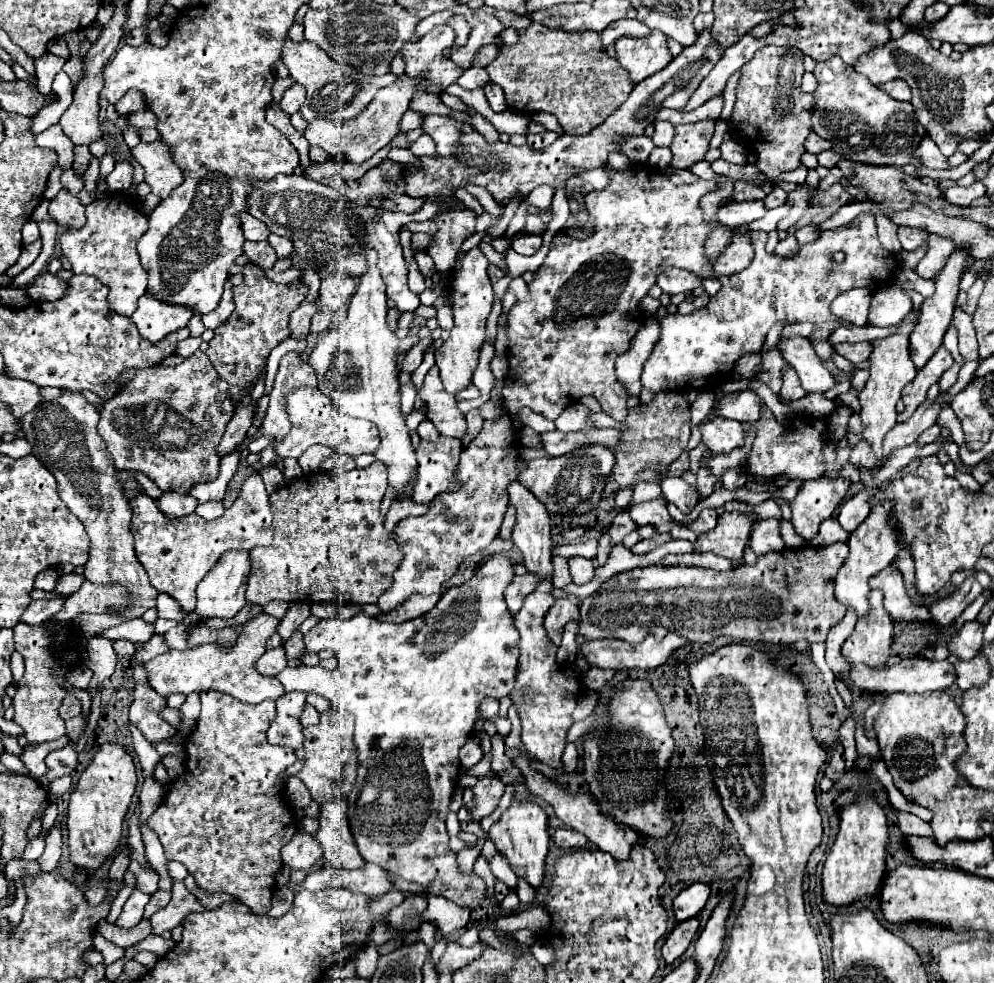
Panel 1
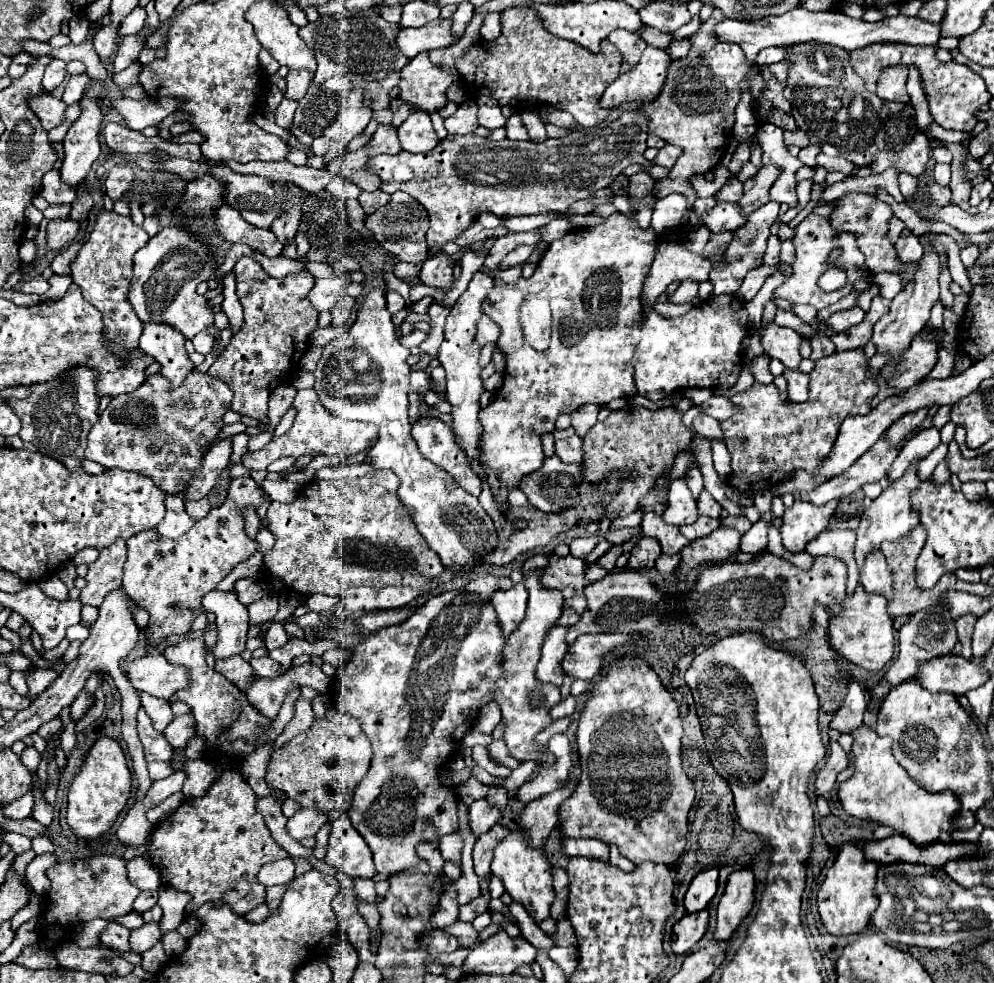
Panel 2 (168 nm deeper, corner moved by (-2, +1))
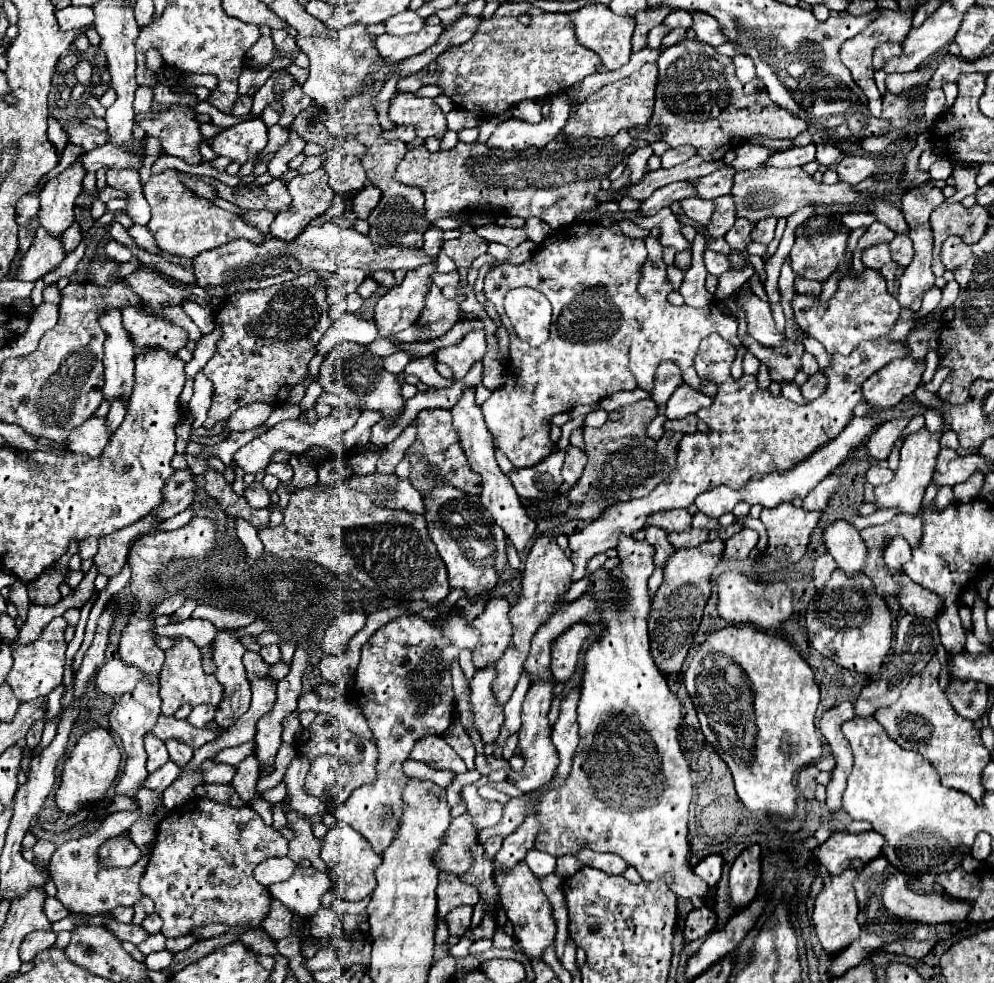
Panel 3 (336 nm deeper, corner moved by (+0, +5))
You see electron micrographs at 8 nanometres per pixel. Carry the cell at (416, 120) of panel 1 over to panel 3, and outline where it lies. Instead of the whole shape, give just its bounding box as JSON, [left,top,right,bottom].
[324,141,368,193]

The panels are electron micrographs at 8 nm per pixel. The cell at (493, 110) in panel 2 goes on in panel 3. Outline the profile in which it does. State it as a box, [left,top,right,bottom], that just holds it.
[486,93,568,151]

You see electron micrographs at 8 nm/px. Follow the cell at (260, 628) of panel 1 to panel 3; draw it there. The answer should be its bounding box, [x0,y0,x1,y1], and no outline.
[96,659,146,695]

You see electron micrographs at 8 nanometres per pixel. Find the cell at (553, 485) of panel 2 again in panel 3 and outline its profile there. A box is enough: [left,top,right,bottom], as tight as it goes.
[510,451,564,501]

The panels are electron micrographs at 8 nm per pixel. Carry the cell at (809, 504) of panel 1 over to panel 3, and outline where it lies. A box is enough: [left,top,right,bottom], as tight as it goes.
[760,503,822,571]

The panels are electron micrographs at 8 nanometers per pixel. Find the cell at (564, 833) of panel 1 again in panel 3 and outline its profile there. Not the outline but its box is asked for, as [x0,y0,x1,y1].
[574,847,626,875]

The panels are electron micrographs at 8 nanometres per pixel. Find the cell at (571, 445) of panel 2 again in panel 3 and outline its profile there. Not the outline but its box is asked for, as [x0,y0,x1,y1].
[562,445,586,485]

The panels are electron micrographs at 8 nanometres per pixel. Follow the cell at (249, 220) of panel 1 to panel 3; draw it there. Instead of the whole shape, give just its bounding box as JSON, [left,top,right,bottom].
[144,169,264,257]

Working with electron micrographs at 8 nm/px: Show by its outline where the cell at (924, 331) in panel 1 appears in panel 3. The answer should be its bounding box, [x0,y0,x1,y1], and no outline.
[862,353,924,409]

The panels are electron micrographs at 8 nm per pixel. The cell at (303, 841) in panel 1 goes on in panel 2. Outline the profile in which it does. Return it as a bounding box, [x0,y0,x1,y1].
[288,807,328,839]

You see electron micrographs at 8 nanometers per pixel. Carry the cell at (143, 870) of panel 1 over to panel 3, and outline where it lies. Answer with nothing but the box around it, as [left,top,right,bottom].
[132,895,154,925]

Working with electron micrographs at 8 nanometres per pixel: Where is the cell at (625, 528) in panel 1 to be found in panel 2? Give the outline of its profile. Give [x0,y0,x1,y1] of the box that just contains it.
[596,545,622,571]

